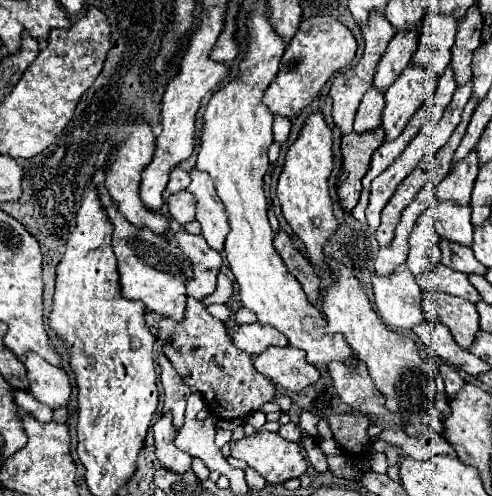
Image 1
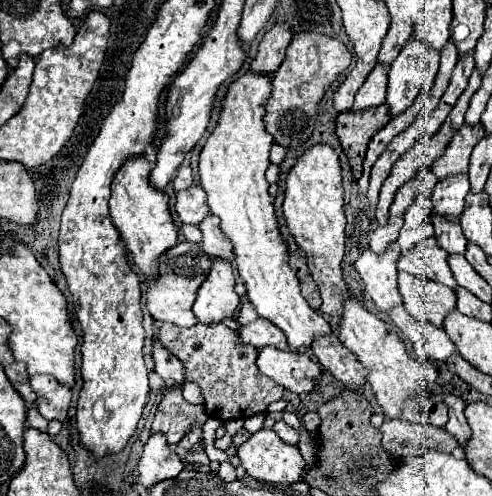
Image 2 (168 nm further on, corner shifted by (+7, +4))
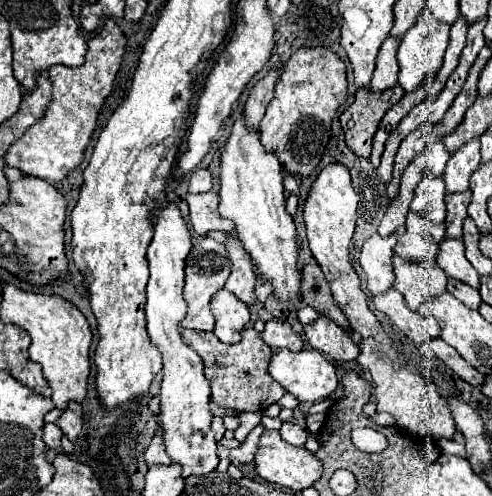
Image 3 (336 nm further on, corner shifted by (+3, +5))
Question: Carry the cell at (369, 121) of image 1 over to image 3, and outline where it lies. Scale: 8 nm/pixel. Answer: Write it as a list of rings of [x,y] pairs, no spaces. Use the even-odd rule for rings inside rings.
[[[387,37],[385,43],[379,49],[377,55],[377,67],[371,79],[369,89],[373,89],[373,93],[381,93],[385,89],[393,89],[393,85],[397,85],[397,47],[399,47],[399,39]]]

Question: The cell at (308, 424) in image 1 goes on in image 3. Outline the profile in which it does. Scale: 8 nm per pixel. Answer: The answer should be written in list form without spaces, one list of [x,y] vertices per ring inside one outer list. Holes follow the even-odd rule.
[[[317,413],[317,415],[307,415],[307,431],[317,435],[319,429],[323,427],[323,421],[325,421],[325,413]]]

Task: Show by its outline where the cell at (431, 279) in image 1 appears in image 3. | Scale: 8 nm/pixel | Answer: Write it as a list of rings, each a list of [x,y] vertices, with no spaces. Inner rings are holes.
[[[415,213],[407,215],[405,223],[405,235],[399,237],[395,245],[395,253],[403,257],[405,261],[423,261],[423,259],[435,259],[437,249],[441,241],[445,239],[445,225],[435,225],[427,221],[425,217],[419,217]]]

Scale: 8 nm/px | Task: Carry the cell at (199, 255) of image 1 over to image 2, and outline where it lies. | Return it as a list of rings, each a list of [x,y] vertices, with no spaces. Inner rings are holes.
[[[213,260],[209,278],[201,284],[193,314],[201,324],[217,324],[225,318],[235,318],[241,298],[235,292],[235,276],[229,262]]]

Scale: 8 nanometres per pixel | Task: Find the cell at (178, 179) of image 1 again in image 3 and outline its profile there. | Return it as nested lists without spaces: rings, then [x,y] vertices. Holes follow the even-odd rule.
[[[197,169],[189,179],[189,193],[205,193],[213,185],[211,173],[207,169]]]

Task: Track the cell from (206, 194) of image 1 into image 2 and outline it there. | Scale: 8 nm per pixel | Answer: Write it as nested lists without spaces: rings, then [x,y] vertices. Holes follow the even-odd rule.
[[[209,216],[205,222],[201,222],[201,232],[203,232],[203,250],[213,256],[221,258],[227,262],[233,262],[233,244],[231,240],[221,232],[219,228],[219,218]]]

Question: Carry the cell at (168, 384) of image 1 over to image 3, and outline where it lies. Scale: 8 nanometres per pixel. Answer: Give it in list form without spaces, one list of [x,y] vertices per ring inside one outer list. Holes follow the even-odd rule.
[[[157,429],[155,437],[153,437],[151,445],[149,445],[149,449],[145,451],[145,461],[147,461],[147,465],[151,465],[151,463],[169,465],[169,463],[171,463],[169,455],[165,453],[165,443],[163,443],[163,433],[161,433],[161,429]]]

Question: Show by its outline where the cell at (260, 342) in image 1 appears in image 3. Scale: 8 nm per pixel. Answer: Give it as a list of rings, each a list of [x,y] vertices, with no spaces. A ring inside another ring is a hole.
[[[281,319],[267,321],[265,329],[261,333],[261,339],[271,349],[283,349],[283,347],[287,347],[289,351],[301,351],[303,349],[303,339],[291,329],[289,323],[285,323]]]

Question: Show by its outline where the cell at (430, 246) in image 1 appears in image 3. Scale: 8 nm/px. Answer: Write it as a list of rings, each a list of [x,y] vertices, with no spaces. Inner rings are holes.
[[[425,175],[411,201],[411,211],[427,217],[431,223],[445,221],[445,183],[441,177]]]

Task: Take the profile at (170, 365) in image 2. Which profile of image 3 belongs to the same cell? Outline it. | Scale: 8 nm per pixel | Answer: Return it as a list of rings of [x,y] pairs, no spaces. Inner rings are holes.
[[[167,201],[165,207],[151,209],[153,239],[147,249],[147,261],[151,279],[147,285],[147,333],[151,345],[155,345],[163,355],[163,383],[161,383],[161,421],[163,441],[167,455],[183,467],[183,477],[189,475],[207,475],[217,463],[217,441],[211,431],[211,411],[209,399],[211,389],[209,381],[203,375],[201,357],[189,349],[179,335],[179,321],[185,317],[187,303],[181,297],[183,279],[185,279],[185,257],[191,251],[191,233],[187,223],[173,201]]]

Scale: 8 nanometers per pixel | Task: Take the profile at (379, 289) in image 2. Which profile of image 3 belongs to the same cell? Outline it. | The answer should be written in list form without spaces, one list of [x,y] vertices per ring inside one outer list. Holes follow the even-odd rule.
[[[403,227],[397,229],[389,237],[379,237],[377,233],[367,239],[359,253],[359,263],[367,275],[367,289],[375,293],[385,293],[389,287],[393,287],[395,273],[393,273],[393,247],[403,233]]]

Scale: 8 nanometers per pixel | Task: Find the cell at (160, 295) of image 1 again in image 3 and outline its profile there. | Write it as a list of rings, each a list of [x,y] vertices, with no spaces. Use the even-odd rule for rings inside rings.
[[[203,237],[191,251],[185,263],[185,287],[183,287],[183,297],[187,301],[187,317],[183,317],[181,327],[185,329],[197,329],[197,331],[213,331],[213,315],[209,309],[209,299],[211,295],[221,289],[229,277],[229,269],[231,269],[231,261],[227,257],[227,251],[221,243]]]

